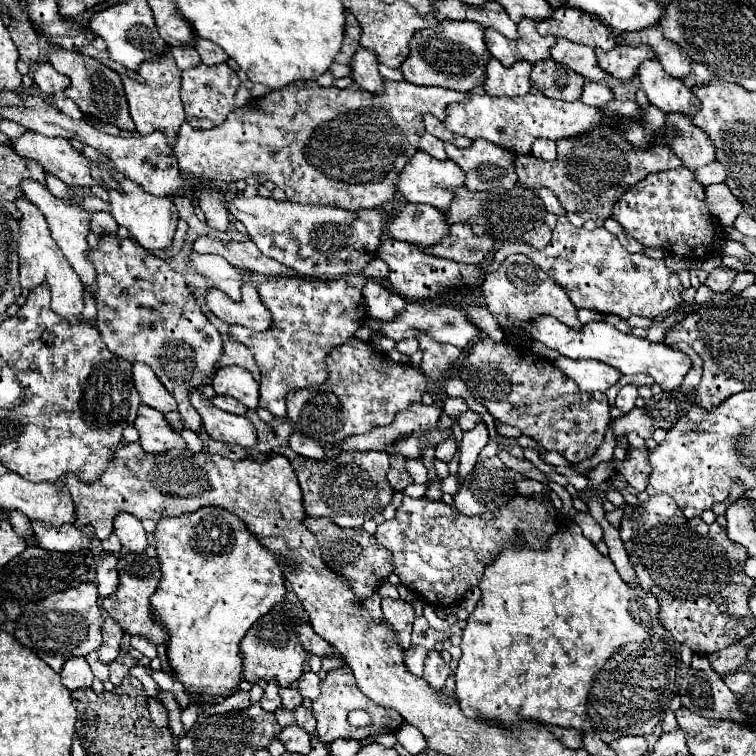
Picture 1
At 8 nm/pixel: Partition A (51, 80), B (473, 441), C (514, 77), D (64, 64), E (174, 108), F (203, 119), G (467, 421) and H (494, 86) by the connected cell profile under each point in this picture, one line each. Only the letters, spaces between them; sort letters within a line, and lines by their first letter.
A
B
C H
D
E
F
G

